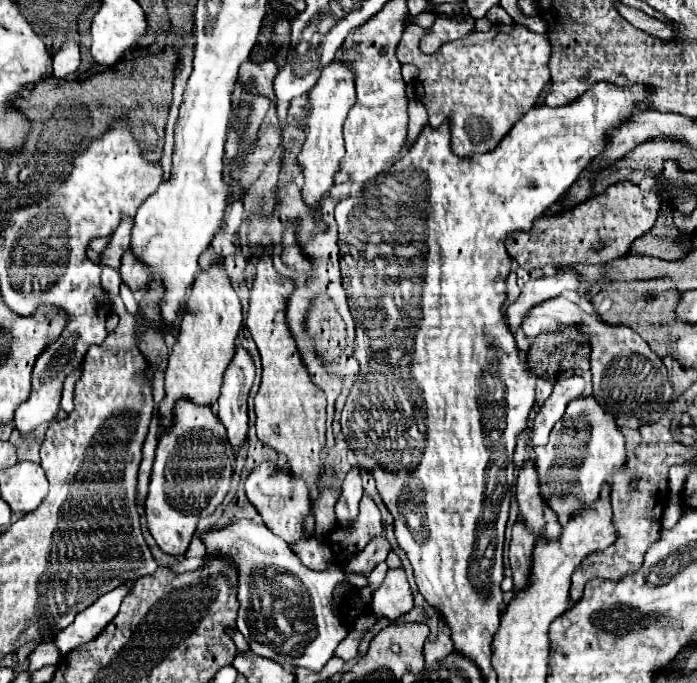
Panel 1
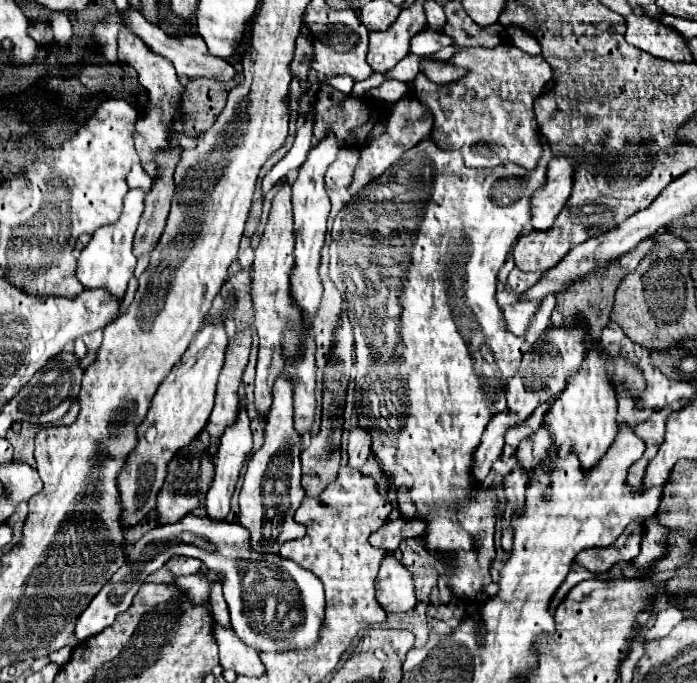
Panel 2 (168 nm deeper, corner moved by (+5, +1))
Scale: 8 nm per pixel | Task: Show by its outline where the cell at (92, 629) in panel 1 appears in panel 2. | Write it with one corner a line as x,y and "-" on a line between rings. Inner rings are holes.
186,515
186,517
182,517
182,519
180,519
180,521
176,521
176,523
170,523
170,525
162,525
162,527
156,527
156,529
152,529
152,531
150,531
150,533
146,533
146,535
144,535
144,537
142,537
142,539
140,539
140,541
138,541
138,543
136,543
136,545
134,545
134,549
132,549
132,551
130,551
130,555
128,555
128,565
124,565
124,567
120,567
120,569
118,569
118,571
116,571
116,573
114,573
114,575
112,575
112,579
110,579
110,583
106,583
106,587
102,587
102,591
100,591
100,593
98,593
98,595
96,595
96,597
94,597
94,599
92,599
92,603
90,603
90,605
88,605
88,609
86,609
86,611
82,611
82,615
80,615
80,617
78,617
78,623
76,623
76,629
74,629
74,637
76,637
76,641
86,641
86,639
88,639
88,637
92,637
92,635
98,635
98,633
100,633
100,631
102,631
102,629
106,629
106,627
108,627
108,625
112,625
112,621
114,621
114,617
116,617
116,615
118,615
118,613
122,613
122,611
126,611
126,609
128,609
128,607
130,607
130,605
132,605
132,599
134,599
134,595
136,595
136,593
138,593
138,589
140,589
140,585
142,585
142,583
144,583
144,579
146,579
146,577
148,577
148,575
150,575
150,573
154,573
154,571
156,571
156,569
160,569
160,567
162,567
162,565
164,565
164,563
166,563
166,561
168,561
168,557
170,557
170,555
188,555
188,557
196,557
196,559
200,559
200,561
202,561
202,563
204,563
204,565
206,565
206,567
208,567
208,569
212,569
212,571
218,571
218,575
222,575
222,589
224,589
224,599
226,599
226,603
228,603
228,609
230,609
230,621
232,621
232,629
234,629
234,633
236,633
236,635
238,635
238,639
242,639
242,643
246,643
246,645
248,645
248,647
254,647
254,649
258,649
258,651
292,651
292,649
296,649
296,651
298,651
298,649
306,649
306,647
314,647
314,643
318,643
318,639
320,639
320,633
322,633
322,627
324,627
324,611
326,611
326,599
324,599
324,587
322,587
322,581
320,581
320,579
318,579
318,577
316,577
316,575
314,575
314,573
310,573
310,571
306,571
306,569
302,569
302,567
298,567
298,563
294,563
294,561
290,561
290,559
280,559
280,555
276,555
276,553
274,553
274,555
266,555
266,553
262,553
262,551
254,551
254,549
252,549
252,547
250,547
250,531
246,531
246,527
242,527
242,525
240,525
240,523
214,523
214,521
212,521
212,519
208,519
208,517
198,517
198,515
-
258,581
260,581
260,583
258,583
-
258,591
262,591
262,593
258,593
-
290,593
296,593
296,595
298,595
298,597
296,597
296,601
294,601
294,599
292,599
292,595
290,595
-
264,595
266,595
266,597
276,597
276,599
264,599
264,601
266,601
266,605
264,605
264,603
262,603
262,601
260,601
260,597
264,597
-
290,601
294,601
294,603
300,603
300,605
302,605
302,609
304,609
304,613
306,613
306,615
304,615
304,617
302,617
302,621
294,621
294,623
290,623
290,629
288,629
288,625
286,625
286,621
282,621
282,619
268,619
268,611
266,611
266,609
264,609
264,607
274,607
274,605
280,605
280,607
290,607
290,605
288,605
288,603
290,603

